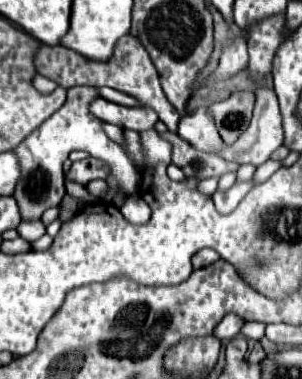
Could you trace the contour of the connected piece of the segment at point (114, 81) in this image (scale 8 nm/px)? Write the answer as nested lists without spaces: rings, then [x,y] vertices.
[[[133,35],[121,37],[121,41],[115,47],[113,57],[107,63],[91,61],[91,59],[87,59],[87,57],[83,57],[83,55],[63,47],[63,45],[49,47],[49,45],[39,43],[39,53],[35,53],[35,69],[37,69],[39,75],[49,77],[51,81],[55,81],[57,85],[61,85],[65,89],[75,87],[75,85],[93,85],[93,87],[105,85],[105,87],[123,91],[123,93],[135,97],[143,107],[151,107],[159,115],[159,119],[167,125],[169,131],[177,131],[179,113],[167,101],[167,97],[165,97],[163,89],[161,89],[159,77],[157,77],[157,69],[155,69],[153,61],[151,61],[149,53],[141,45],[141,41],[137,37],[133,37]]]

